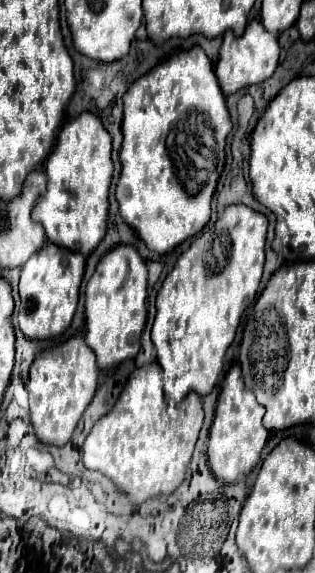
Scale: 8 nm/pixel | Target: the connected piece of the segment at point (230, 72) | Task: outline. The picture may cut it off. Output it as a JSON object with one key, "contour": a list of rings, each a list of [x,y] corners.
{"contour":[[[252,20],[244,32],[244,36],[236,38],[234,34],[226,32],[224,34],[224,42],[220,48],[220,58],[216,62],[216,78],[222,86],[222,92],[226,96],[264,82],[266,78],[270,78],[278,66],[278,58],[280,58],[280,46],[278,46],[278,36],[266,32],[266,28],[262,26],[260,20]]]}

